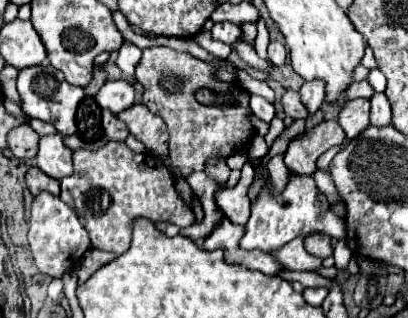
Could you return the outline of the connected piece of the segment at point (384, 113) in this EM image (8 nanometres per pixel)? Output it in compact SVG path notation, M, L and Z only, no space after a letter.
M375 94L371 98L371 124L373 126L391 124L391 106L385 94Z

